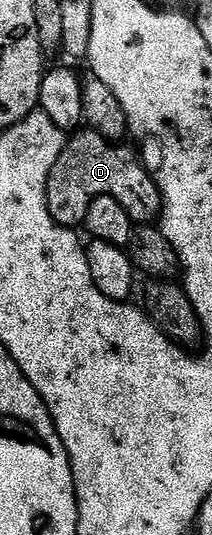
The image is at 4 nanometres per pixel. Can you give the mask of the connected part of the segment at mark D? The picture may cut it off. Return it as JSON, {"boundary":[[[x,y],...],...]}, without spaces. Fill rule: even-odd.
{"boundary":[[[92,128],[82,129],[66,141],[59,160],[51,168],[49,183],[45,185],[49,211],[60,226],[80,227],[91,200],[99,196],[115,196],[115,200],[127,208],[127,216],[131,216],[135,224],[153,224],[160,219],[161,193],[138,151],[132,145],[125,145],[108,142]]]}

